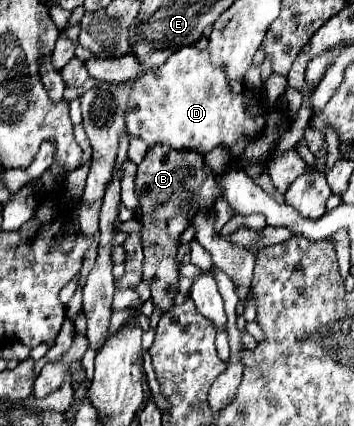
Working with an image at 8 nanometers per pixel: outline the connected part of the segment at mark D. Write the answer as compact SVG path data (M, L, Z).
M189 45L179 51L175 51L161 67L155 67L147 73L143 73L131 87L131 95L127 101L127 111L125 111L125 127L131 137L143 139L147 145L151 143L169 143L175 149L197 149L201 153L209 153L217 145L223 145L231 151L235 159L245 163L243 167L251 163L265 163L269 157L275 153L275 145L279 141L277 133L277 121L279 113L273 111L269 105L261 105L253 117L245 111L245 97L243 95L233 95L233 91L225 85L223 71L211 67L207 49L199 51L197 47Z

